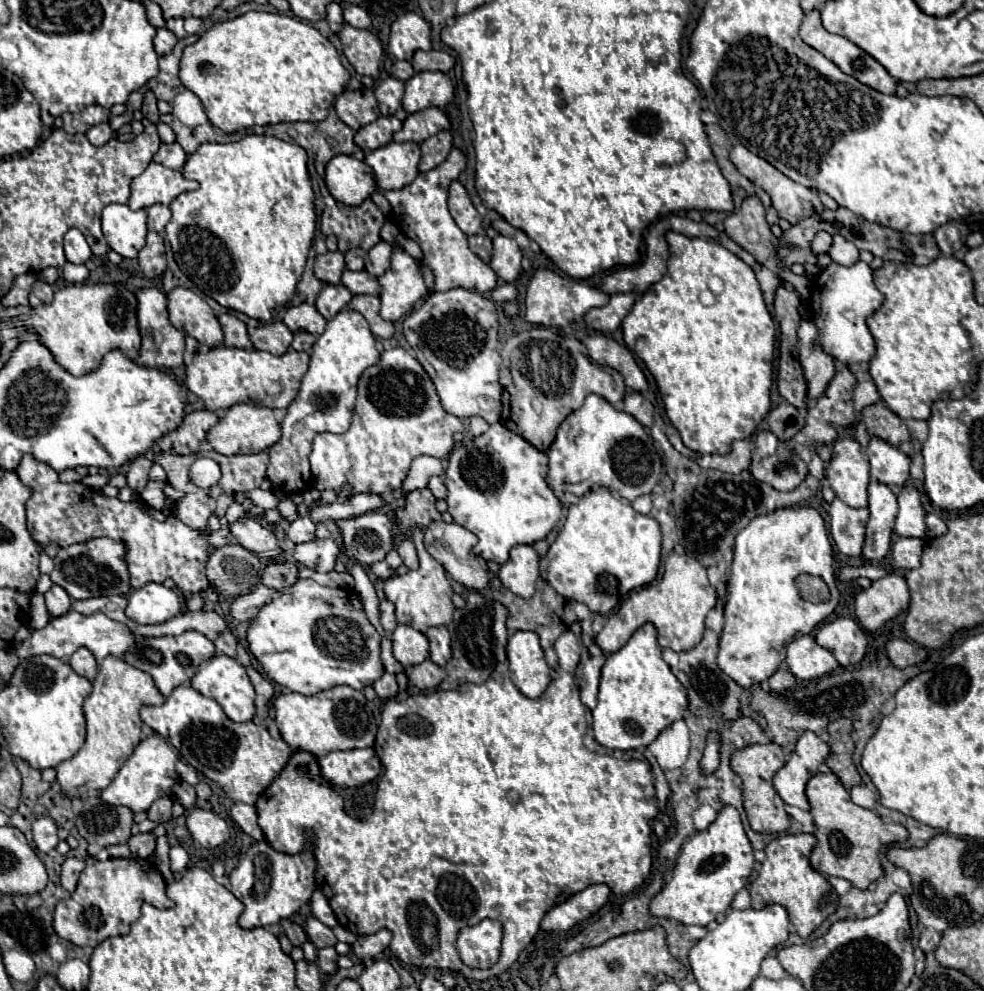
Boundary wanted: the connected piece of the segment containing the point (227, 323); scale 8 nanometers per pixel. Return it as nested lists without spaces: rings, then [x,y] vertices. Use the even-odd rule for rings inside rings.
[[[225,313],[225,315],[219,315],[219,323],[223,327],[223,333],[225,333],[225,345],[227,347],[241,347],[241,349],[253,349],[253,343],[247,335],[247,327],[241,319],[237,319],[235,315],[231,313]]]

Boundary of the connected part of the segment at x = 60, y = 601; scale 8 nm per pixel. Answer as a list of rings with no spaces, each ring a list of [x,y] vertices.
[[[53,585],[45,593],[45,605],[47,605],[47,609],[53,617],[59,617],[59,615],[65,615],[71,609],[71,597],[67,595],[67,591],[63,587]]]

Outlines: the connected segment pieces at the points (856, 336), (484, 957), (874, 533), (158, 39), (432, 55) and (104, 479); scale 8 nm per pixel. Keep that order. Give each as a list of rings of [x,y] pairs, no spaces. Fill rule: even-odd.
[[[857,261],[849,267],[831,263],[827,269],[823,269],[811,287],[811,309],[821,333],[821,347],[837,361],[847,365],[869,361],[875,355],[875,343],[867,325],[867,317],[883,305],[883,299],[885,297],[875,287],[873,271],[867,263]]]
[[[483,919],[475,927],[463,927],[457,935],[457,951],[461,961],[473,969],[489,969],[501,955],[503,925],[493,919]]]
[[[879,481],[869,483],[869,511],[871,511],[871,519],[867,523],[863,559],[879,561],[887,557],[891,549],[893,523],[897,515],[897,497],[887,485]]]
[[[157,29],[157,35],[155,35],[155,51],[157,51],[157,55],[167,55],[167,53],[171,53],[171,49],[173,49],[173,45],[177,43],[177,37],[169,31],[169,29]]]
[[[417,51],[411,59],[413,69],[415,71],[441,71],[447,73],[453,67],[453,57],[449,57],[449,53],[445,51]]]
[[[97,473],[97,475],[87,475],[85,479],[83,479],[83,483],[87,485],[87,487],[91,487],[91,489],[103,489],[107,483],[109,483],[109,475],[101,475],[101,473]]]

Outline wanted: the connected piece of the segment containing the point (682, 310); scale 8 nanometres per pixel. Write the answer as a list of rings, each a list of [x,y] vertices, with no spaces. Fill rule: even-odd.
[[[669,231],[667,233],[667,243],[669,243],[669,261],[667,261],[667,273],[665,277],[651,285],[649,291],[645,291],[633,305],[633,309],[629,311],[629,315],[625,317],[623,321],[623,339],[627,343],[627,347],[643,359],[643,363],[647,365],[647,369],[651,371],[651,375],[655,377],[657,381],[657,387],[659,387],[659,393],[661,393],[661,399],[665,403],[665,411],[667,411],[667,417],[671,419],[671,423],[675,425],[675,429],[681,433],[681,439],[685,443],[685,447],[697,451],[697,453],[703,453],[703,455],[725,455],[731,451],[731,443],[737,441],[737,439],[749,439],[757,425],[763,421],[763,417],[767,415],[769,407],[771,407],[771,385],[773,385],[773,359],[775,359],[775,323],[773,323],[773,317],[763,301],[763,293],[759,289],[759,283],[755,279],[755,273],[753,269],[743,263],[737,255],[733,255],[731,251],[727,251],[725,247],[721,247],[717,241],[707,241],[707,239],[689,239],[681,233],[675,233],[675,231]],[[712,280],[722,281],[722,291],[714,294],[709,289],[709,284]]]

